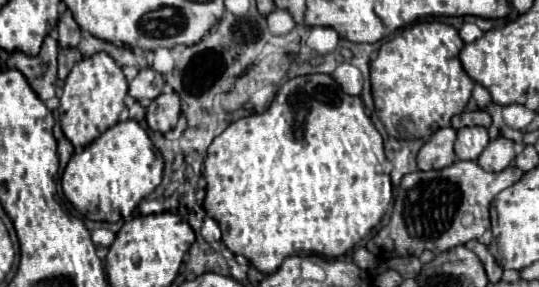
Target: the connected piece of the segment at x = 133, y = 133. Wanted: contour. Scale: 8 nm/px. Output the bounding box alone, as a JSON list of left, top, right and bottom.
[61,122,163,222]

